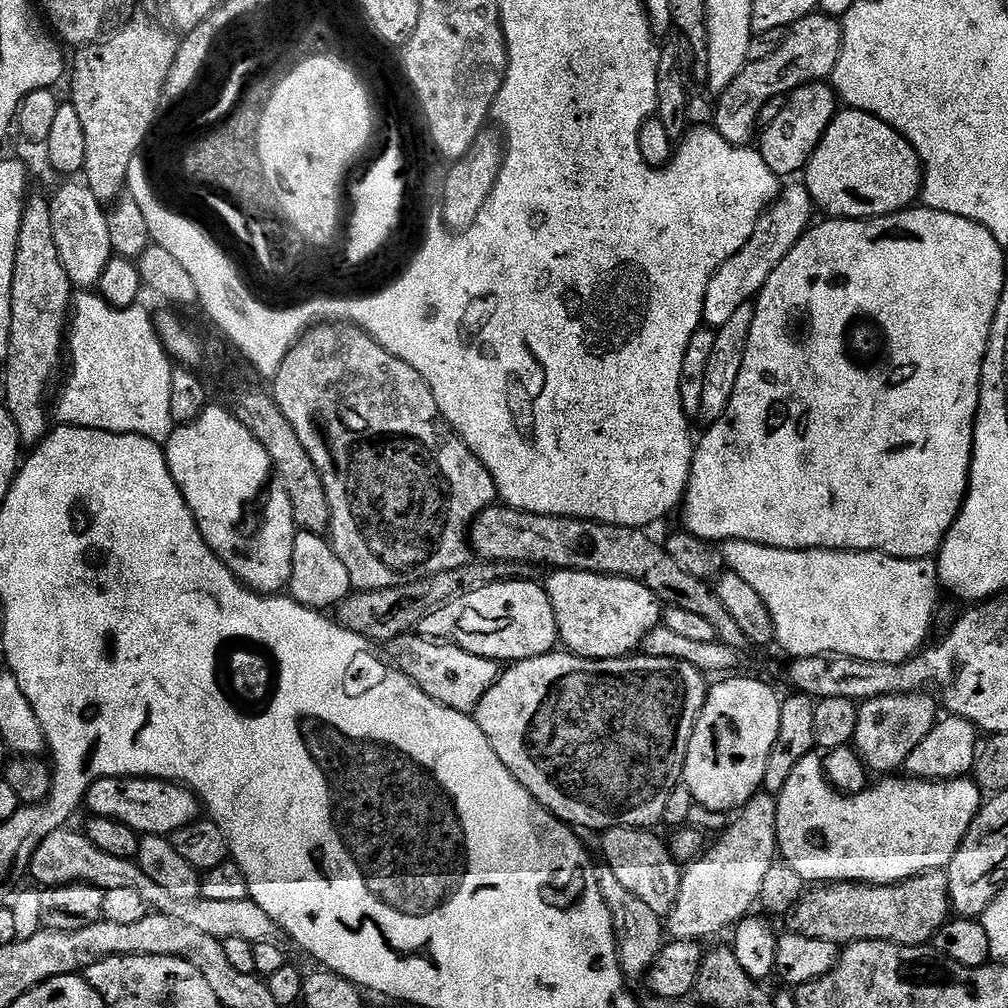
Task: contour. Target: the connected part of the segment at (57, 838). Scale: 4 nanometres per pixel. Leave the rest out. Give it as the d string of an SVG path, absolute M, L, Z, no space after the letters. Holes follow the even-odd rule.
M67 827L52 832L32 854L30 876L37 880L37 885L44 888L61 888L64 884L92 884L95 888L110 890L138 890L149 906L162 916L173 916L186 926L195 926L202 934L210 934L210 938L223 942L226 938L246 938L252 945L271 940L277 935L276 924L250 898L247 900L231 900L230 902L214 902L203 898L185 898L183 895L158 886L145 872L140 869L135 859L123 860L114 858L114 854L106 854L98 850L88 841L83 831L68 832ZM40 883L40 884L39 884Z

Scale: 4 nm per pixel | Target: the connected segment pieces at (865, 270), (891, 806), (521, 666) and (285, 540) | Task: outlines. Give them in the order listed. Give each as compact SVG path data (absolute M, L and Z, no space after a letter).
M923 206L872 220L824 218L821 224L813 223L790 254L778 262L774 274L766 278L766 286L754 301L754 326L750 326L750 342L746 342L746 358L742 358L742 371L734 394L730 394L730 406L722 418L707 425L708 433L695 445L682 505L683 527L688 533L709 542L745 540L782 550L833 548L835 552L881 552L903 560L935 557L968 495L980 375L992 323L1006 290L1004 252L994 234L978 222Z
M813 754L802 758L798 766L790 774L786 786L775 797L777 806L777 849L781 861L794 866L797 874L802 874L805 882L855 882L858 884L897 884L899 880L909 880L920 872L928 872L931 868L947 869L952 856L960 849L960 843L964 841L965 834L970 830L977 812L982 807L982 790L976 785L975 779L961 778L958 780L917 780L915 778L903 778L904 780L892 780L896 778L884 778L881 784L873 783L857 796L846 796L843 792L836 791L828 781L828 775L824 772L824 762L819 755Z
M553 650L545 656L535 656L525 660L509 663L501 671L499 678L482 694L476 703L474 719L486 734L494 754L510 770L512 777L525 788L533 800L538 801L545 810L557 816L562 823L573 829L593 828L597 834L610 828L647 828L655 829L661 823L663 810L666 808L669 793L683 781L686 750L690 746L690 738L694 734L694 726L700 717L702 706L708 697L710 687L705 673L699 672L690 662L678 662L670 658L654 658L643 654L619 656L617 660L587 660L585 656L574 656L567 650Z
M209 406L188 424L173 427L166 455L170 474L213 554L253 592L283 593L288 587L288 579L292 577L294 538L298 529L290 510L290 498L286 498L278 486L268 488L268 483L273 483L274 473L270 454L266 454L262 442L258 442L258 438L254 438L254 434L250 434L250 430L246 430L246 426L242 426L229 409L227 412L224 408Z

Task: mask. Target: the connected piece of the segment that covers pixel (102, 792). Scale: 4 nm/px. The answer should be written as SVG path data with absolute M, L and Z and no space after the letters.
M111 776L94 781L88 787L86 808L92 816L117 820L145 836L171 837L174 830L192 823L198 816L198 800L189 789L170 780L150 780L142 776Z

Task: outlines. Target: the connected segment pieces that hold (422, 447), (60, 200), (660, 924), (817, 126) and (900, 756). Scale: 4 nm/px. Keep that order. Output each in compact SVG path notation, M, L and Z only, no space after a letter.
M317 327L315 330L309 330L296 341L295 344L289 348L284 361L275 376L271 377L270 394L276 399L276 405L282 410L282 414L286 414L286 422L290 422L290 426L294 426L294 434L298 434L298 442L302 442L302 446L306 446L306 454L310 454L310 462L314 462L314 466L318 470L318 474L322 478L322 486L326 490L326 498L328 499L328 530L327 535L330 537L330 543L334 551L338 554L338 558L342 558L342 566L346 566L346 570L350 570L350 582L353 589L361 592L369 592L370 590L386 590L394 586L402 586L410 582L418 582L430 578L434 574L442 574L450 570L458 570L463 564L469 563L470 560L470 545L466 539L472 519L475 518L485 508L491 508L497 503L498 493L496 490L496 483L492 475L488 473L486 468L482 466L482 462L478 457L471 452L465 444L460 441L459 436L444 423L440 411L438 410L438 402L434 402L434 394L430 390L430 386L422 378L422 374L418 374L418 370L414 364L407 364L402 362L402 358L398 358L394 354L390 354L382 346L378 346L369 336L362 338L356 331L349 331L348 328L328 328L326 330Z
M64 182L51 197L52 221L54 222L54 243L58 246L58 258L62 258L62 266L66 266L66 274L77 289L92 290L99 285L102 270L106 270L106 262L114 255L110 246L110 226L105 205L83 182Z
M606 866L599 869L598 875L602 898L606 898L606 906L610 910L614 922L620 965L625 977L629 981L635 982L639 976L640 979L647 977L648 971L652 969L652 964L665 946L665 921L658 914L654 914L654 910L650 910L650 906L646 906L646 902L642 902L642 898L630 894L630 890L626 890L626 886L622 886L622 882L618 882L618 878L614 878L614 874Z
M827 83L803 84L801 88L792 91L784 101L782 114L778 114L778 118L774 118L772 125L763 129L759 137L761 140L760 144L758 140L758 150L766 166L770 166L770 170L774 170L778 178L792 176L796 171L797 175L807 165L808 159L822 142L837 111L838 97Z
M923 691L903 692L897 696L865 700L859 705L854 747L869 773L892 774L895 768L903 769L906 758L910 758L910 750L914 750L914 746L918 746L918 742L930 734L938 719L937 701L924 695Z

